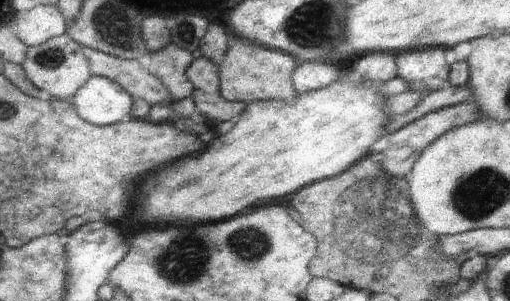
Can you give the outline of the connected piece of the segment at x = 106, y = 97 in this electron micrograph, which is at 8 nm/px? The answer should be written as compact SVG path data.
M97 74L70 101L87 122L107 126L130 118L133 98L118 82Z

